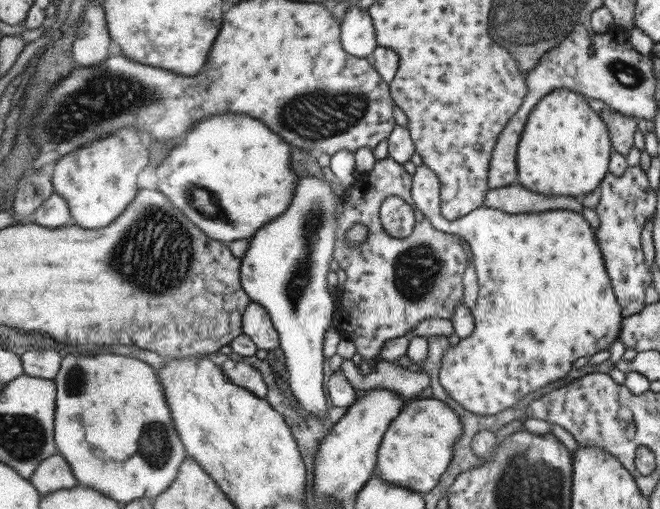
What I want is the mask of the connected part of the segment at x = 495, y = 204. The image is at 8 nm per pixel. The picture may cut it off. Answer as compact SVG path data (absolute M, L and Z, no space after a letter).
M512 184L498 189L490 189L485 194L483 205L511 214L541 212L551 209L573 209L584 212L586 206L573 196L549 196L527 190L521 184Z

